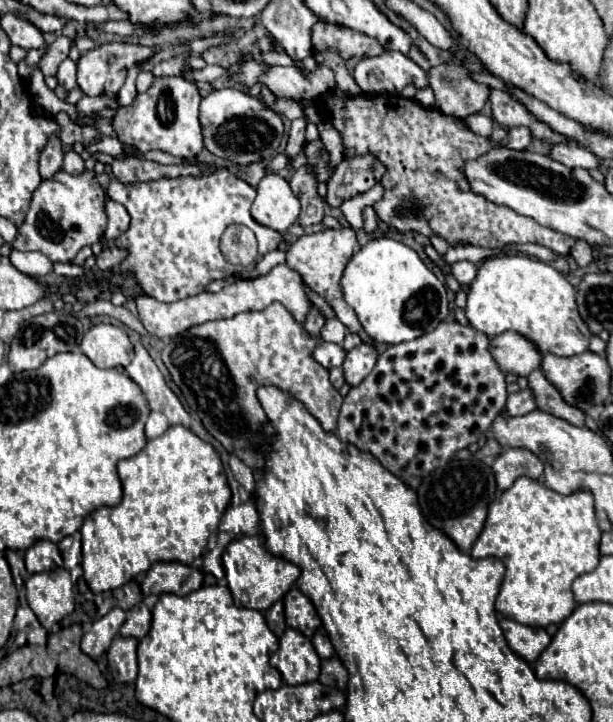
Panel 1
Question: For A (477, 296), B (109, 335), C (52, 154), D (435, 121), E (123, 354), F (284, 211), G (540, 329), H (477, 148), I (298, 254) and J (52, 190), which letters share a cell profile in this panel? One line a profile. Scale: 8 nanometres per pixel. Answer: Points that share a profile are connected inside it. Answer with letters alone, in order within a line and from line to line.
A G
B E
C
D H
F
I
J

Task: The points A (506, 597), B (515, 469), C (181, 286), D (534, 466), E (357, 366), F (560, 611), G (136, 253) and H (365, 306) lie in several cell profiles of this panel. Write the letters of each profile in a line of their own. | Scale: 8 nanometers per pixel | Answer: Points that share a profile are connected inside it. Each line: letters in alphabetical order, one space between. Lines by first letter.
A F
B D
C G
E
H

